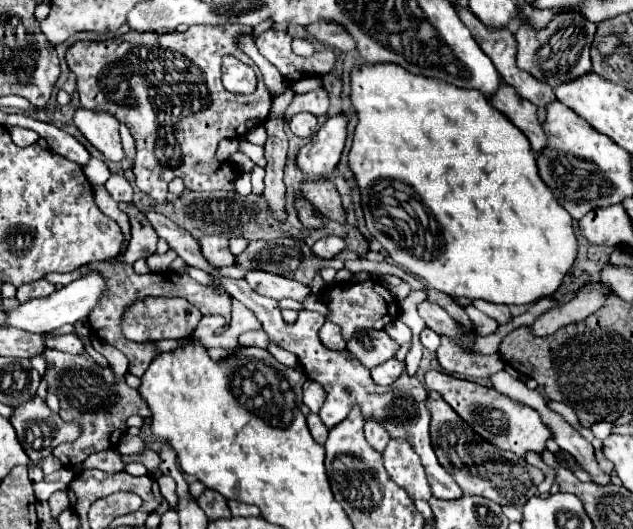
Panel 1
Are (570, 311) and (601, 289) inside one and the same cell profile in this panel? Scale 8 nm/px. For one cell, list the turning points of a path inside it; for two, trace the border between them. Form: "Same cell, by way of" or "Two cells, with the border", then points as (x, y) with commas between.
Same cell, by way of (585, 301)

